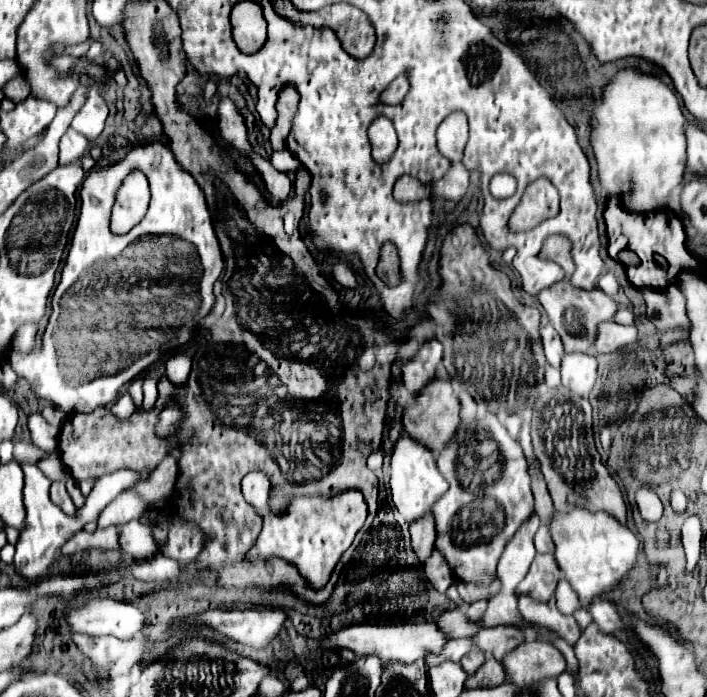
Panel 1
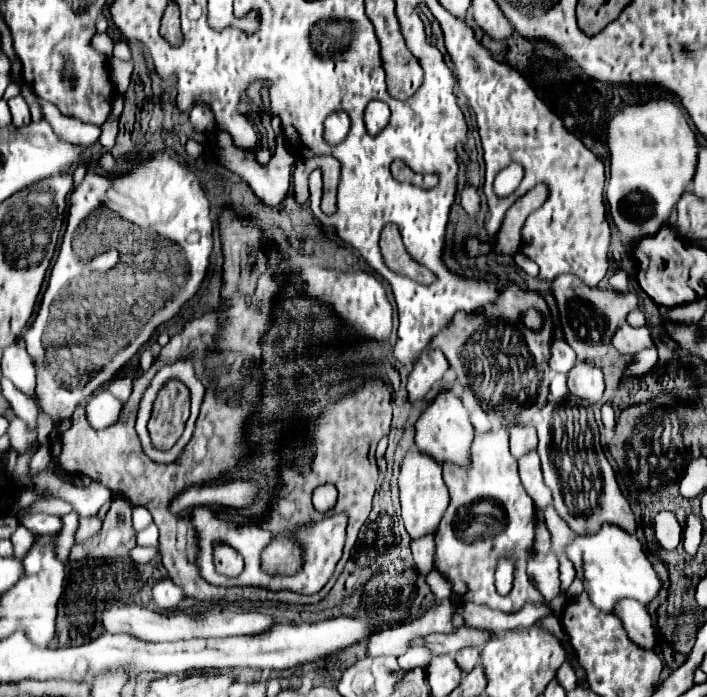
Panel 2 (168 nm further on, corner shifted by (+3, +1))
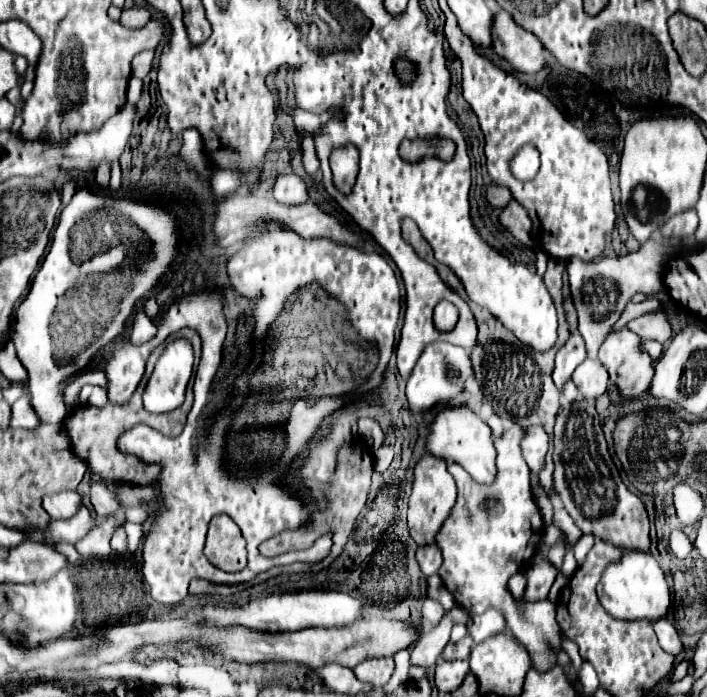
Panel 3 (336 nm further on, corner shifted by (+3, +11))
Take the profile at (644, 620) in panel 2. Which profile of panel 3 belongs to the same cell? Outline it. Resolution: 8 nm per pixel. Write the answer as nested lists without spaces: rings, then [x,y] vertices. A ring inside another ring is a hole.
[[[660,619],[656,621],[654,625],[654,631],[658,635],[658,641],[660,641],[660,647],[672,655],[678,655],[684,651],[684,645],[680,641],[680,635],[678,635],[678,629],[668,621],[668,619]]]

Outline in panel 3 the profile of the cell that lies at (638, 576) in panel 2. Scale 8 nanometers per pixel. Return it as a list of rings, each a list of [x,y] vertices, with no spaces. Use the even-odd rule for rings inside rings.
[[[630,551],[624,553],[622,561],[616,565],[608,565],[608,569],[602,575],[602,581],[598,583],[596,589],[600,603],[604,605],[604,609],[616,617],[616,619],[624,619],[624,621],[650,621],[654,623],[660,617],[666,617],[670,611],[670,589],[666,583],[666,577],[662,573],[662,569],[658,567],[656,559],[648,553],[640,553],[640,551]]]

